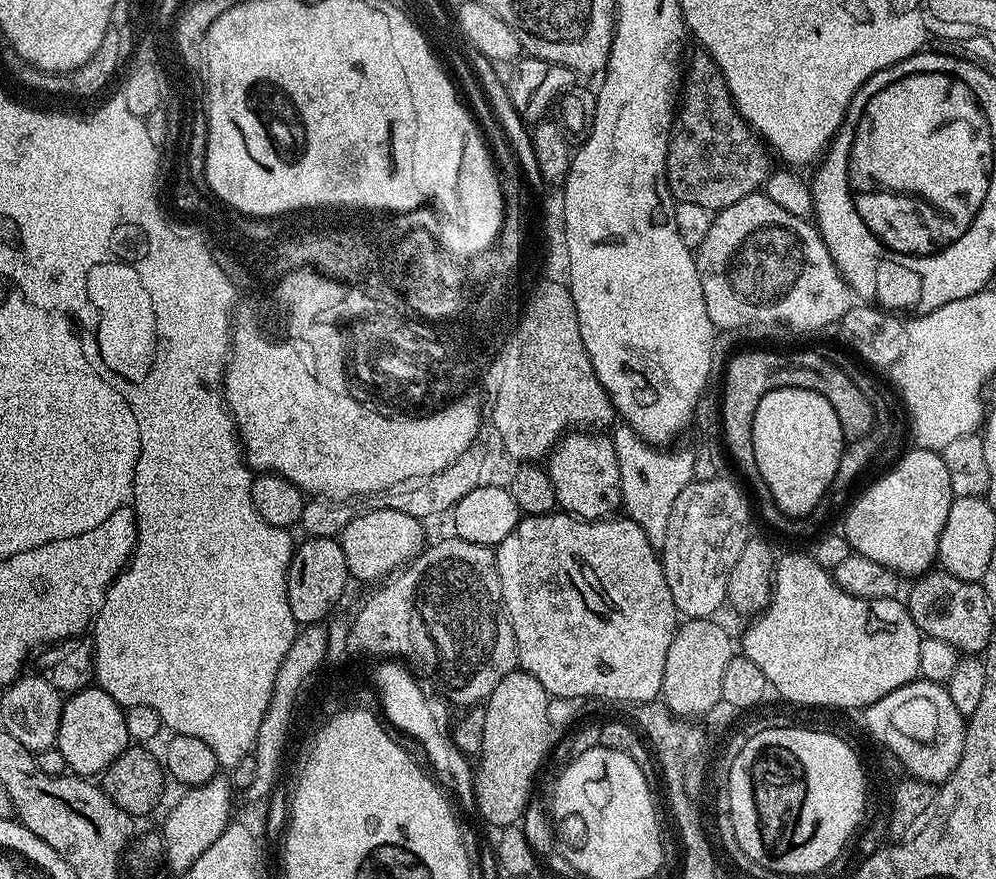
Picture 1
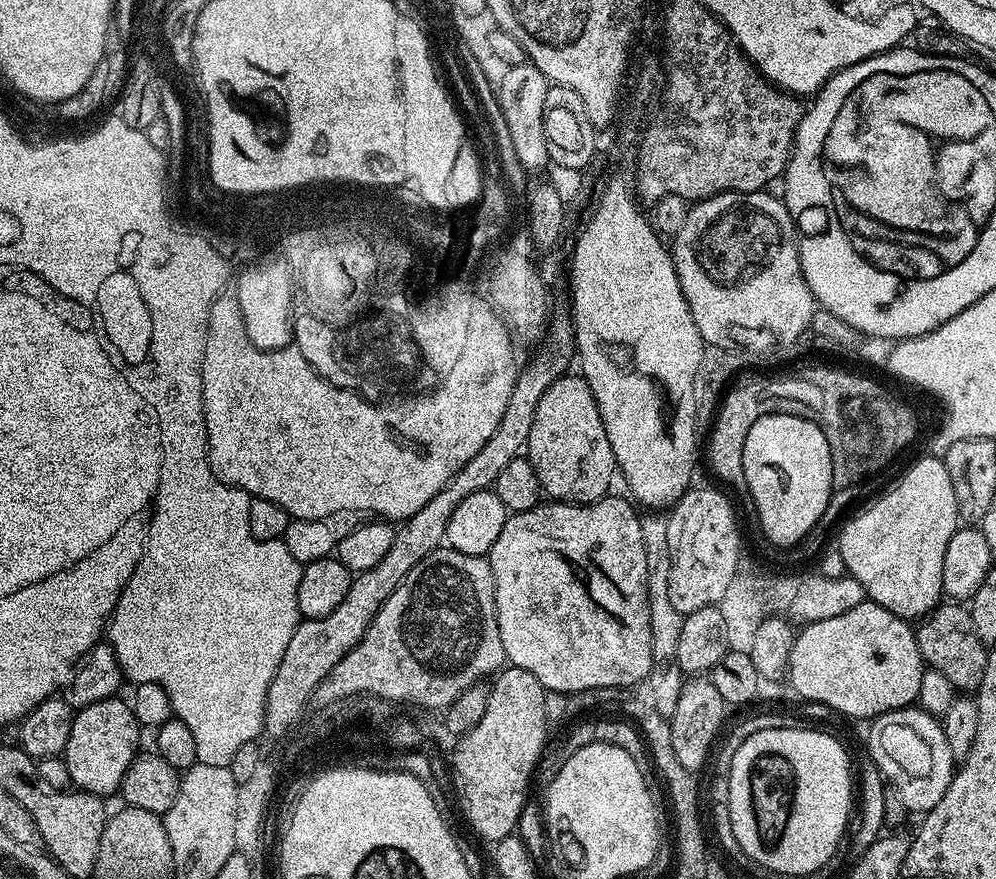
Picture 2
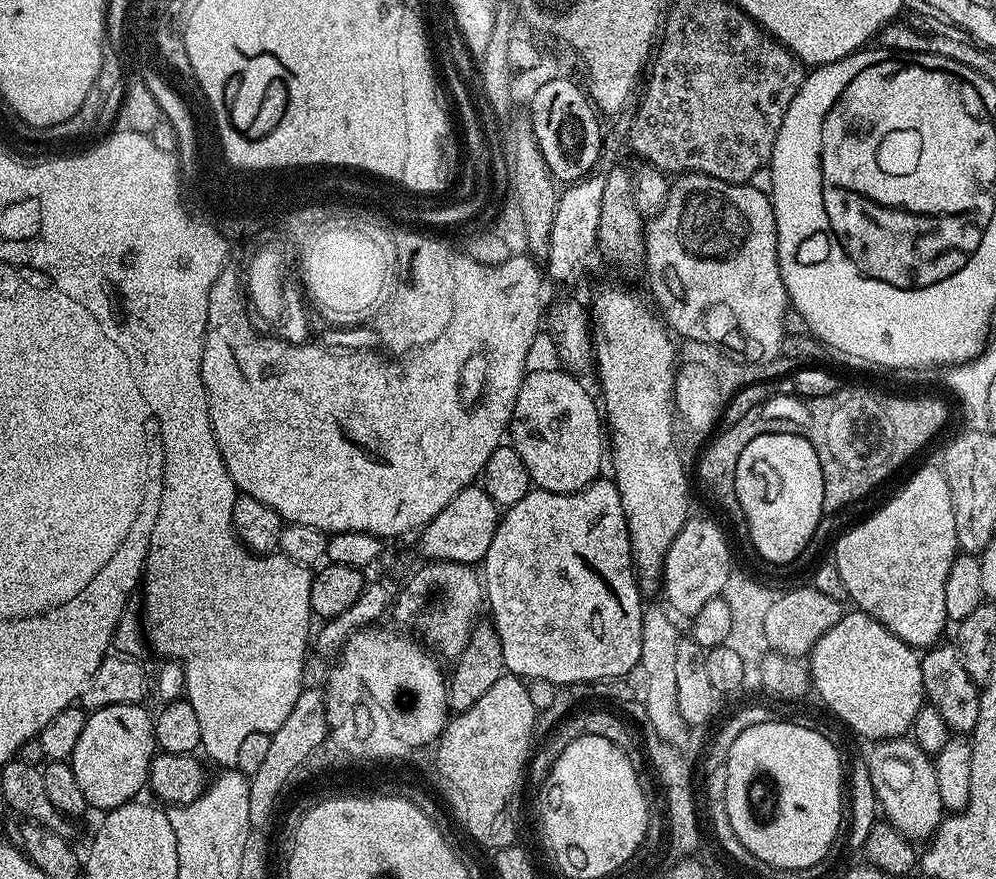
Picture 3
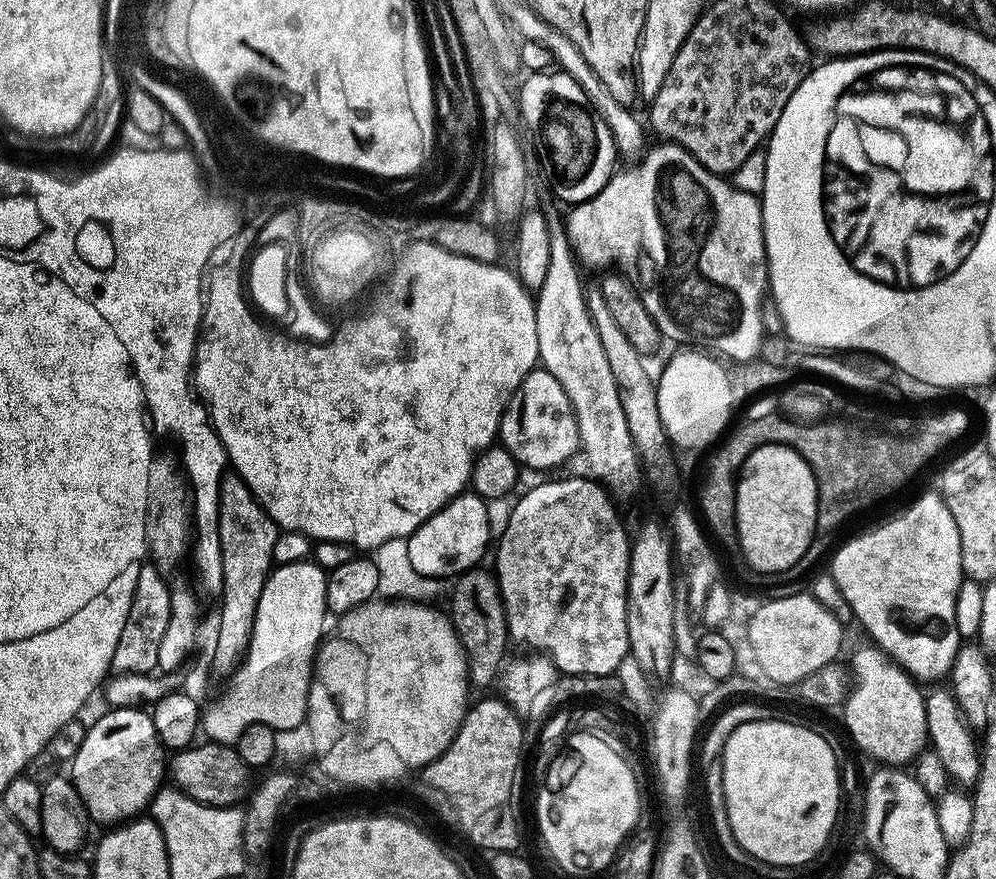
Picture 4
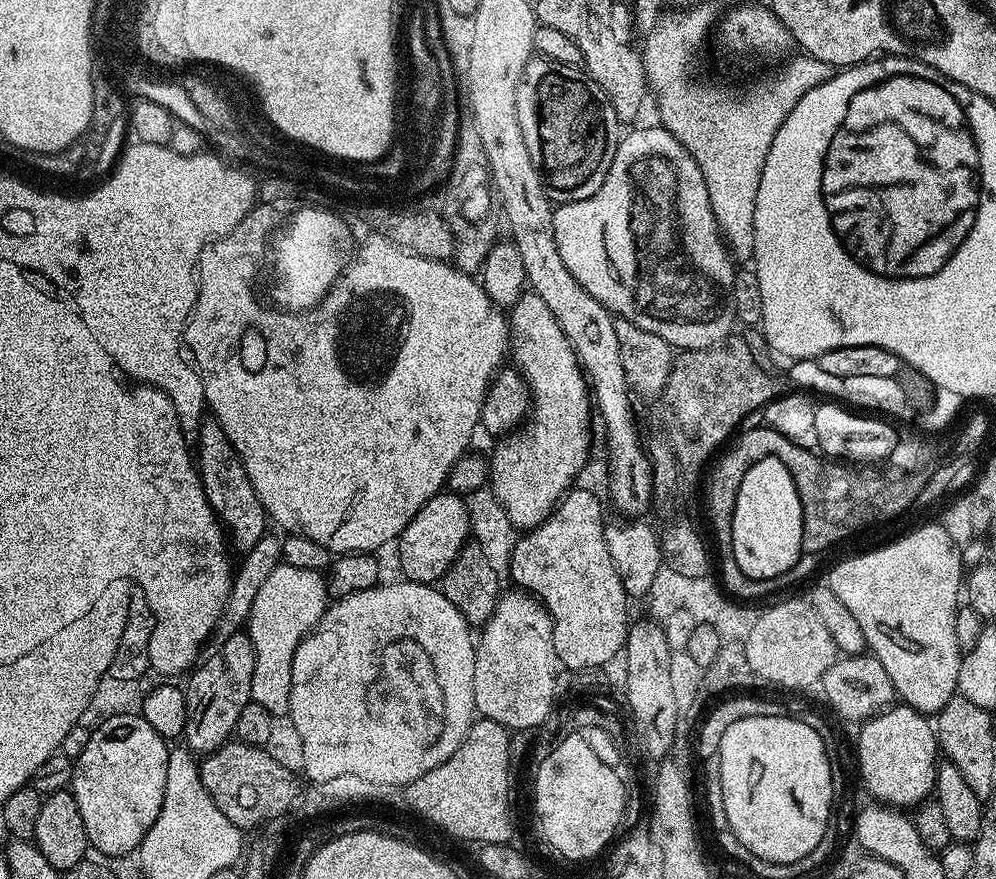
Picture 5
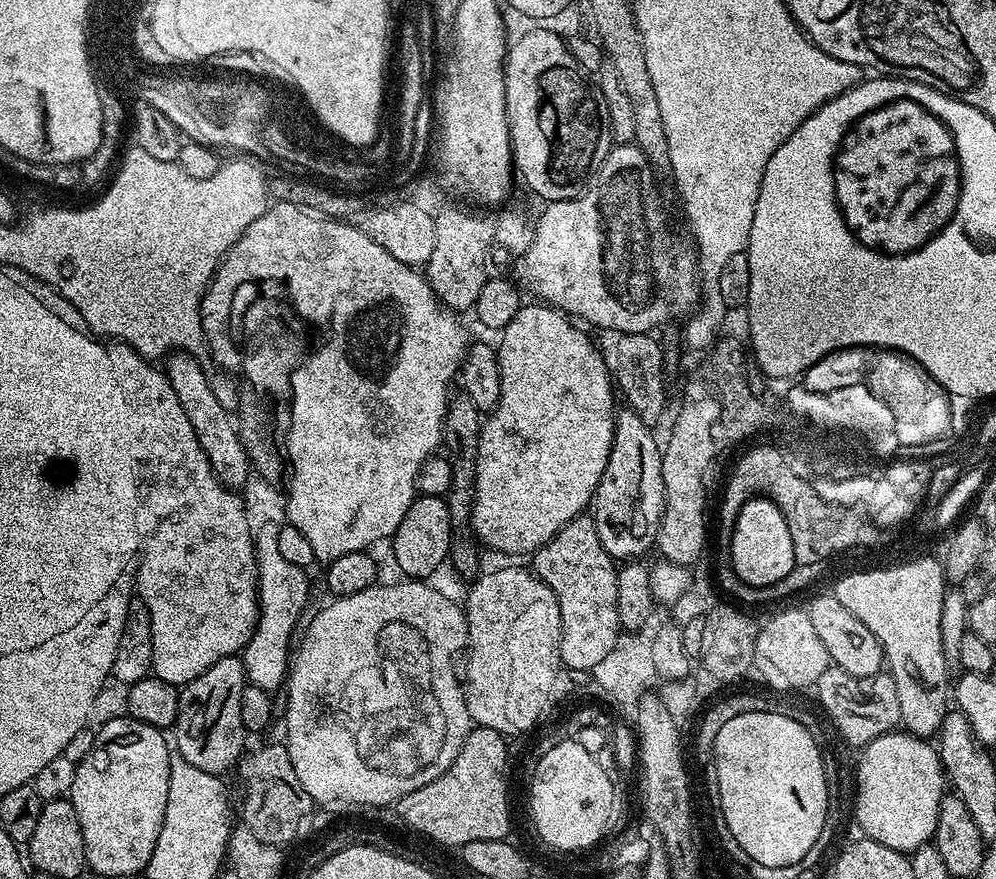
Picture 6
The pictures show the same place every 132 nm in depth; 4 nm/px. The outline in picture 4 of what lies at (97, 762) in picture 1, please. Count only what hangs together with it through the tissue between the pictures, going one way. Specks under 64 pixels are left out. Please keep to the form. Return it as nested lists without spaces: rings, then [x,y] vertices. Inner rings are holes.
[[[114,708],[108,711],[105,711],[105,716],[100,716],[97,718],[93,724],[89,723],[87,725],[88,733],[86,738],[82,742],[82,747],[79,748],[78,754],[70,762],[70,779],[72,785],[78,790],[78,794],[82,798],[82,802],[86,806],[88,811],[88,819],[93,825],[96,824],[108,824],[104,826],[119,826],[127,821],[135,820],[141,815],[140,812],[151,805],[152,799],[156,797],[157,792],[160,791],[162,787],[162,781],[160,779],[165,779],[166,776],[166,756],[164,760],[164,755],[166,755],[165,749],[162,747],[158,734],[154,730],[154,722],[152,721],[151,715],[147,711],[141,710],[140,708]]]

